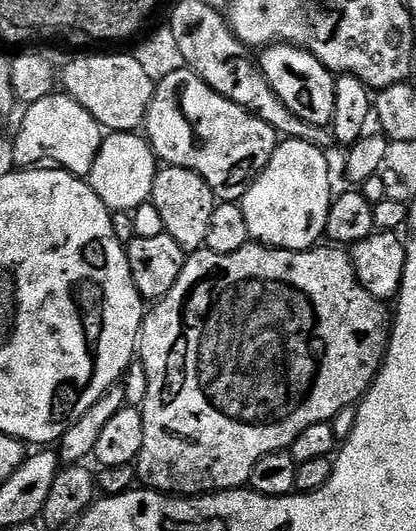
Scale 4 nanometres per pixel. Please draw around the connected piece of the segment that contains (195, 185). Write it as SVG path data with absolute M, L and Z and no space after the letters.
M167 165L160 168L155 174L153 191L150 204L155 205L155 213L159 216L162 232L178 243L184 254L190 255L199 252L207 243L209 235L209 218L217 204L215 192L197 175L188 169L182 169L176 165Z

